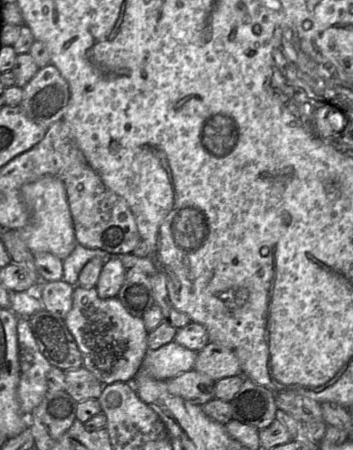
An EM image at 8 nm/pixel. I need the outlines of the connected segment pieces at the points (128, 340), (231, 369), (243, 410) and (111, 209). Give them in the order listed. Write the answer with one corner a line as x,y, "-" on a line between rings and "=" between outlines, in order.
76,285
72,308
64,320
82,354
85,369
102,384
133,383
148,351
149,332
141,317
131,315
117,296
102,299
98,296
95,287
83,288
=
208,343
197,352
193,370
206,374
214,381
242,373
235,353
219,343
=
245,378
241,389
230,401
233,419
259,430
270,426
276,420
278,410
275,395
269,388
=
90,166
73,169
69,174
59,178
66,188
77,243
112,254
131,253
141,242
141,236
126,200
108,189
99,174

